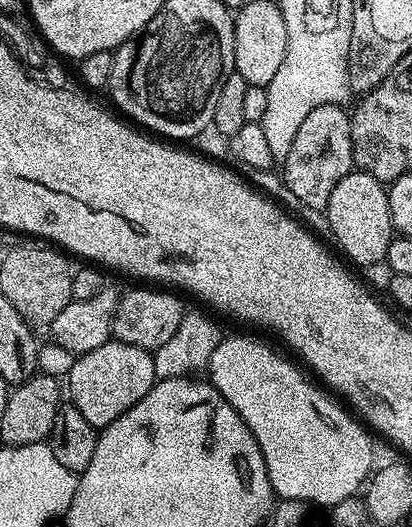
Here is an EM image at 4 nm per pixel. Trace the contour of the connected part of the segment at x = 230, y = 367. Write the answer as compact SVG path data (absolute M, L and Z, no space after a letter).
M233 335L230 339L229 336L222 338L215 353L211 353L207 379L251 429L263 453L274 496L278 500L298 499L307 505L318 503L325 509L332 509L339 501L352 499L362 490L374 466L373 451L365 436L366 428L336 398L326 394L312 378L305 379L306 372L300 366L297 367L292 367L283 356L276 355L267 344L260 343L257 339L248 339L245 335Z

